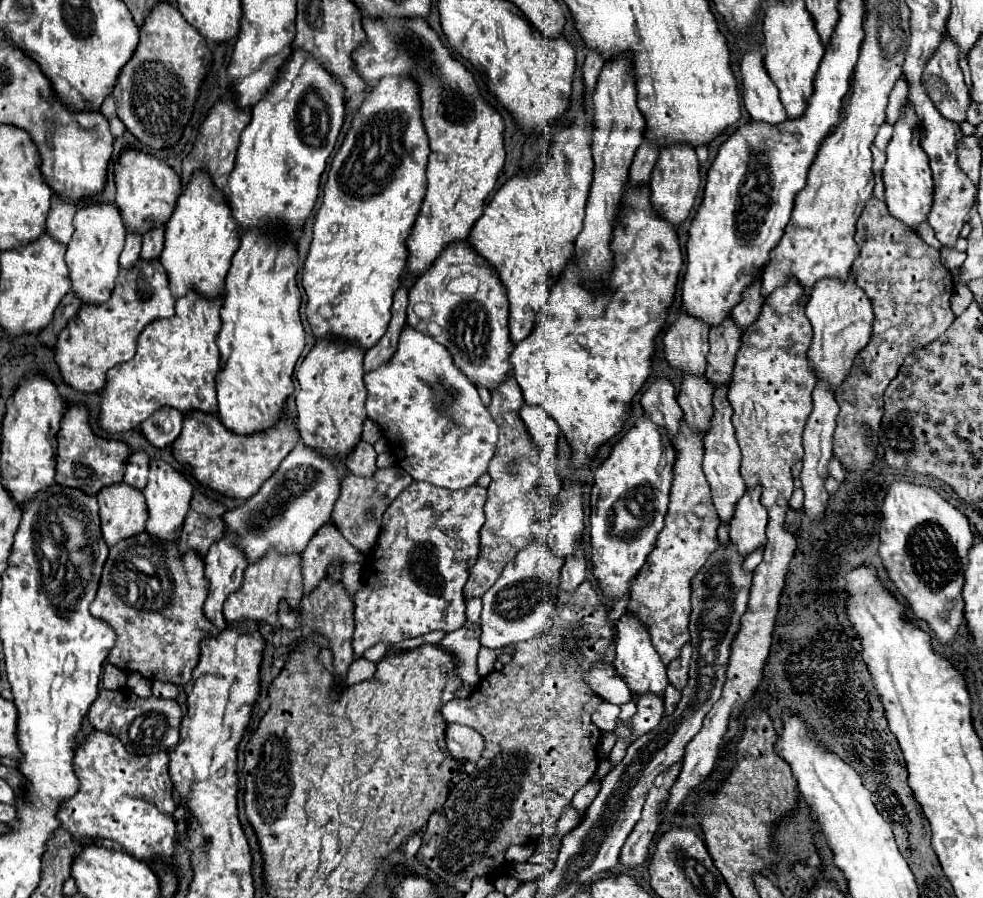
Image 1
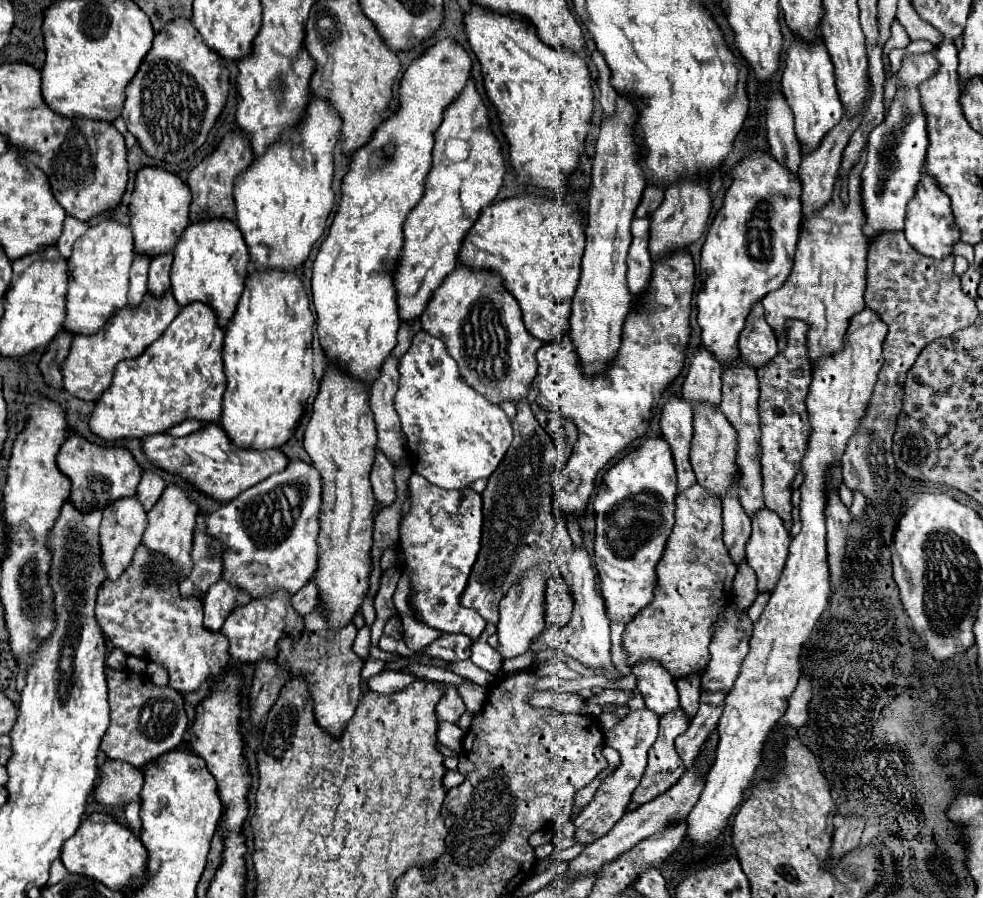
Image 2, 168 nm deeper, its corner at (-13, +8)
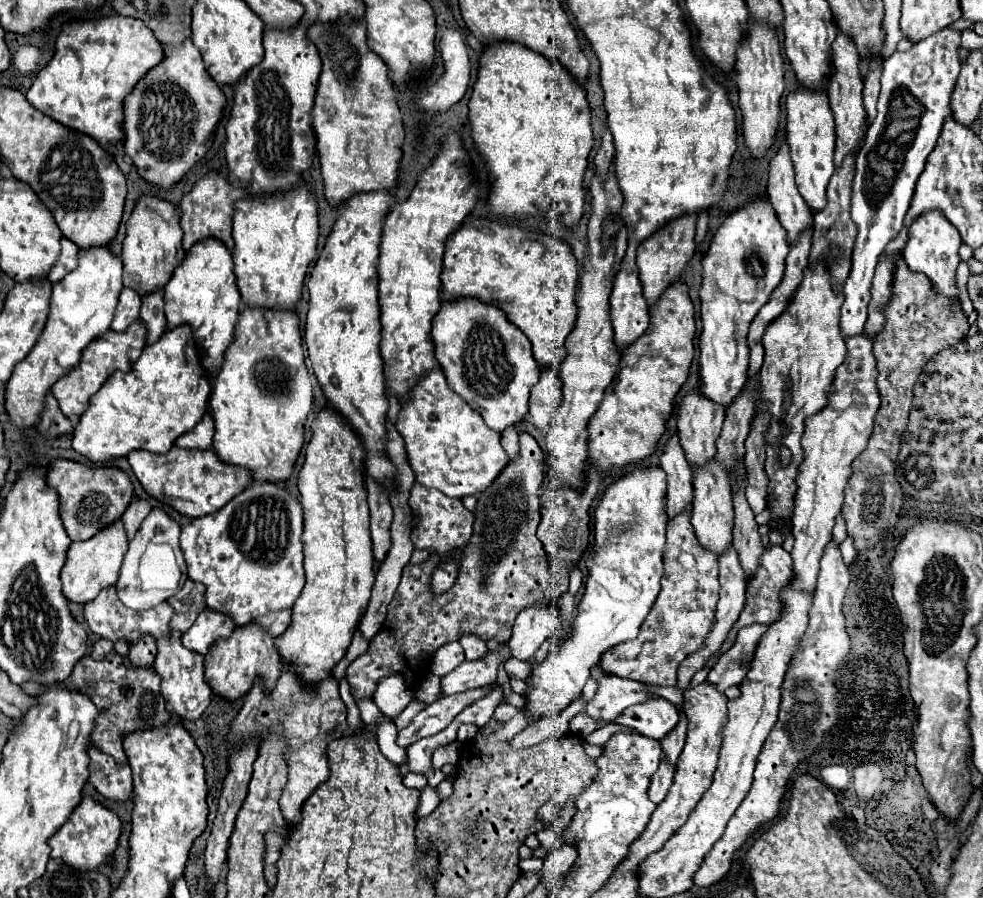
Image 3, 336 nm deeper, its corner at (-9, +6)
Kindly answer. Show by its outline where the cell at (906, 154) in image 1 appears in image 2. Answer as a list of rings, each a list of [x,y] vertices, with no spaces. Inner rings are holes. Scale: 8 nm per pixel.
[[[922,173],[922,181],[918,183],[918,193],[914,201],[910,201],[910,209],[906,211],[904,233],[908,243],[918,253],[932,259],[944,259],[952,255],[952,247],[960,239],[960,229],[954,221],[954,215],[950,213],[950,199],[946,197],[946,193],[938,189],[938,185],[934,185],[934,181],[930,181],[930,177],[926,177],[926,173]]]

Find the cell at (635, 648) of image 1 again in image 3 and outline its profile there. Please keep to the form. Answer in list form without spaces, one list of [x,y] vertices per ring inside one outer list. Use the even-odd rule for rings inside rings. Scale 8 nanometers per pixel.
[[[650,697],[644,703],[628,707],[616,723],[628,725],[646,737],[662,739],[676,727],[678,709],[664,697]]]

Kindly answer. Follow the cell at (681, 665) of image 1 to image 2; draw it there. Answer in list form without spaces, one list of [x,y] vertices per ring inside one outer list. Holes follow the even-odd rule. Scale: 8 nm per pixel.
[[[694,673],[694,675],[690,675],[690,677],[678,679],[676,689],[678,689],[678,695],[680,695],[682,711],[686,713],[688,721],[692,721],[694,715],[696,715],[696,711],[698,711],[698,699],[700,699],[700,677]]]

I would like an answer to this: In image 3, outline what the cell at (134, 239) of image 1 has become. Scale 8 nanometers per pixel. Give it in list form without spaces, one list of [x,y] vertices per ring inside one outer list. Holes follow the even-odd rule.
[[[122,289],[120,293],[120,301],[114,313],[114,321],[112,321],[112,329],[114,331],[124,331],[130,323],[134,323],[140,315],[140,295],[134,289]]]

